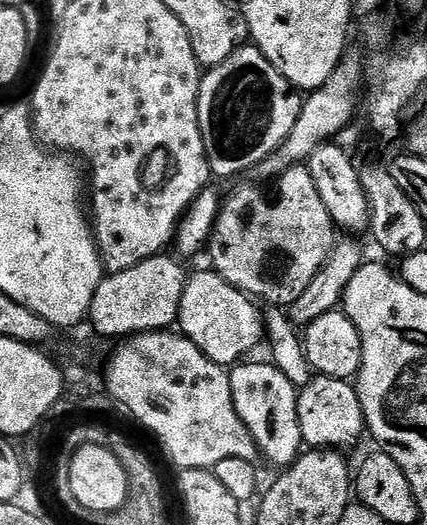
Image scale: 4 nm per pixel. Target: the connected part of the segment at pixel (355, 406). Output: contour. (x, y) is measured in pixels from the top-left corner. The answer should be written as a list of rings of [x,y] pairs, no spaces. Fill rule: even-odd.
[[[321,375],[311,376],[307,385],[301,386],[298,395],[298,422],[302,432],[301,440],[307,441],[307,446],[316,449],[337,449],[347,451],[358,440],[361,439],[362,433],[367,432],[366,416],[362,413],[362,404],[358,398],[358,390],[349,380],[341,381],[335,377],[324,377]]]

